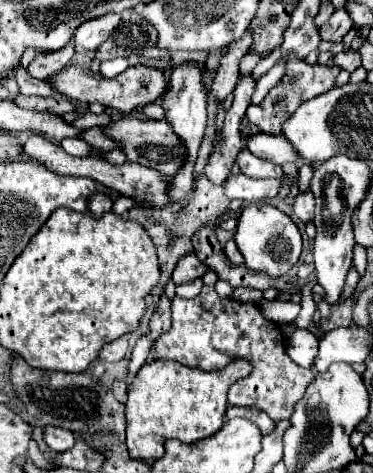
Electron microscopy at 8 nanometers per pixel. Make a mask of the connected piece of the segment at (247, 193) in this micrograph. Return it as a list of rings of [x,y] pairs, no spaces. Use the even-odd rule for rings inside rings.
[[[287,173],[279,179],[251,179],[245,175],[231,175],[225,183],[225,195],[229,199],[241,199],[245,203],[257,203],[267,201],[271,197],[277,197],[281,191],[281,183],[287,179]]]

